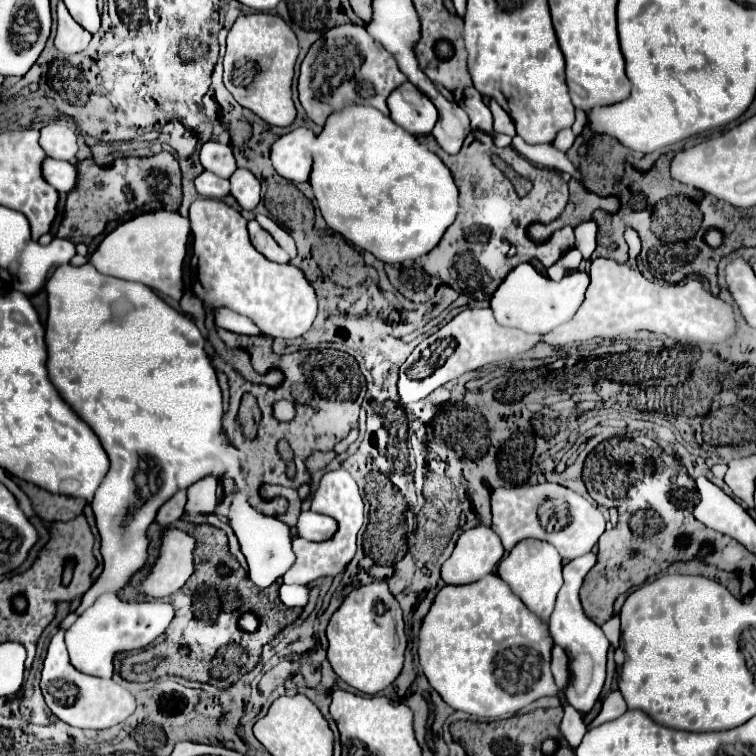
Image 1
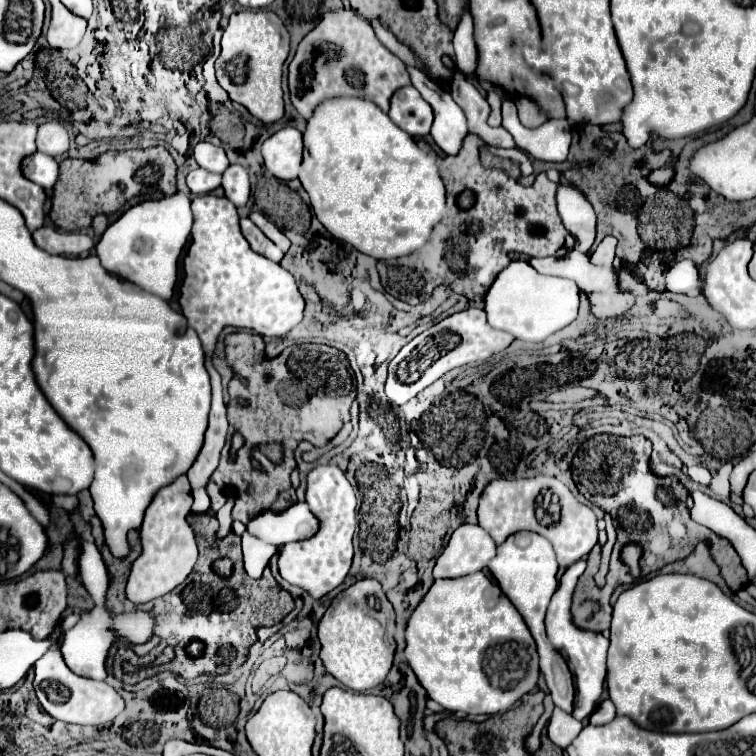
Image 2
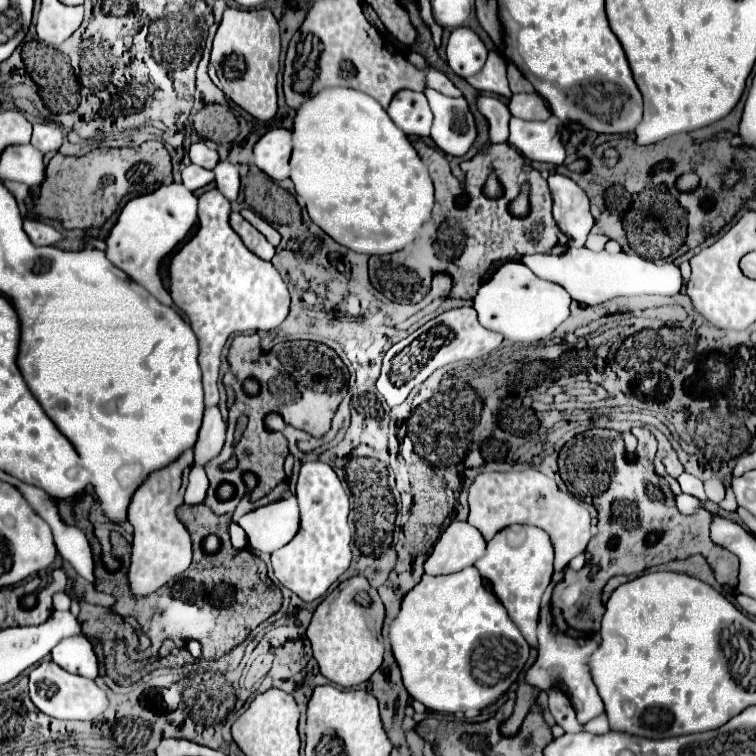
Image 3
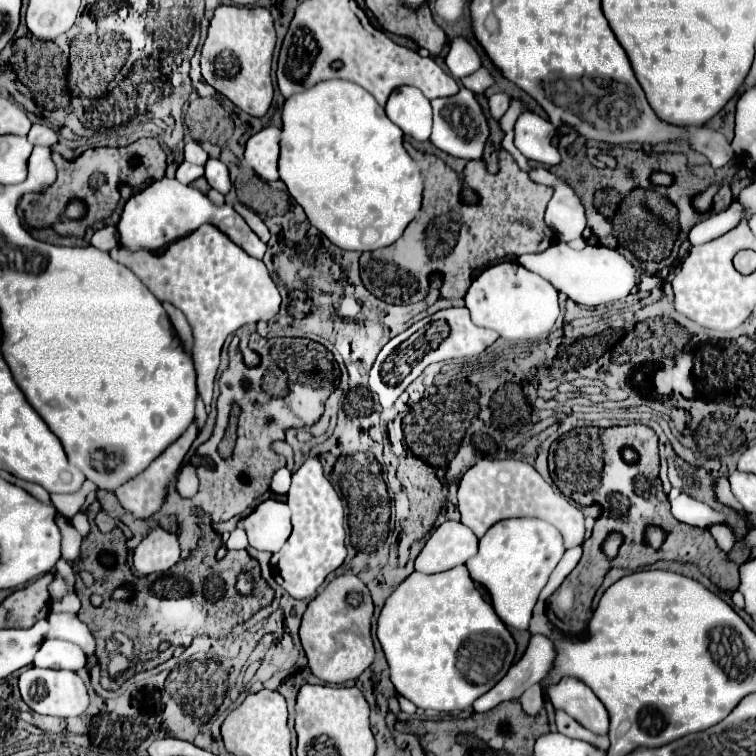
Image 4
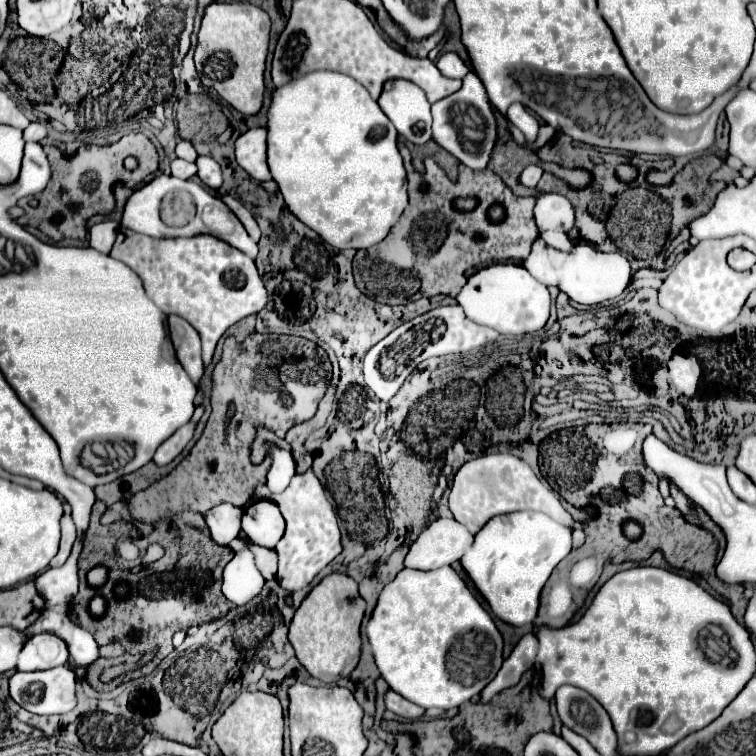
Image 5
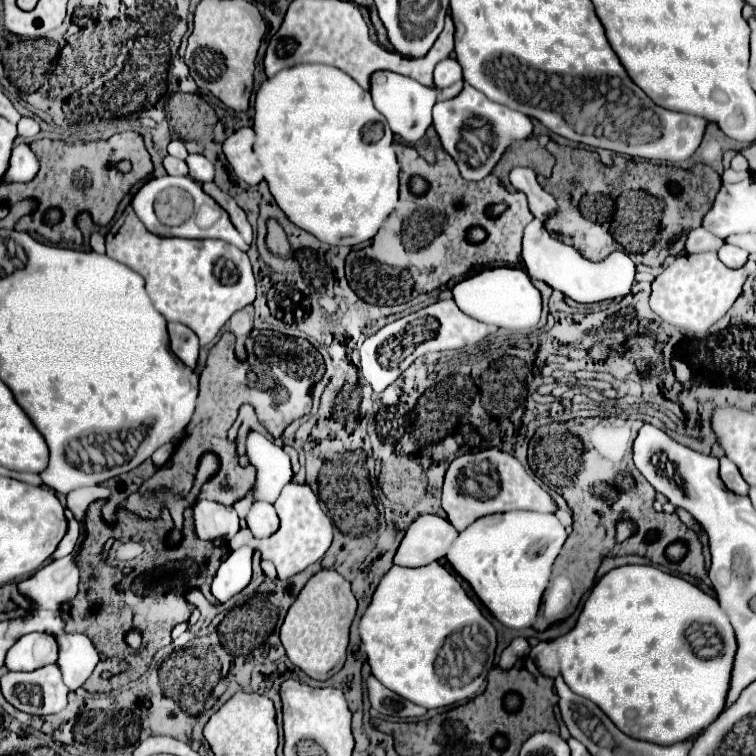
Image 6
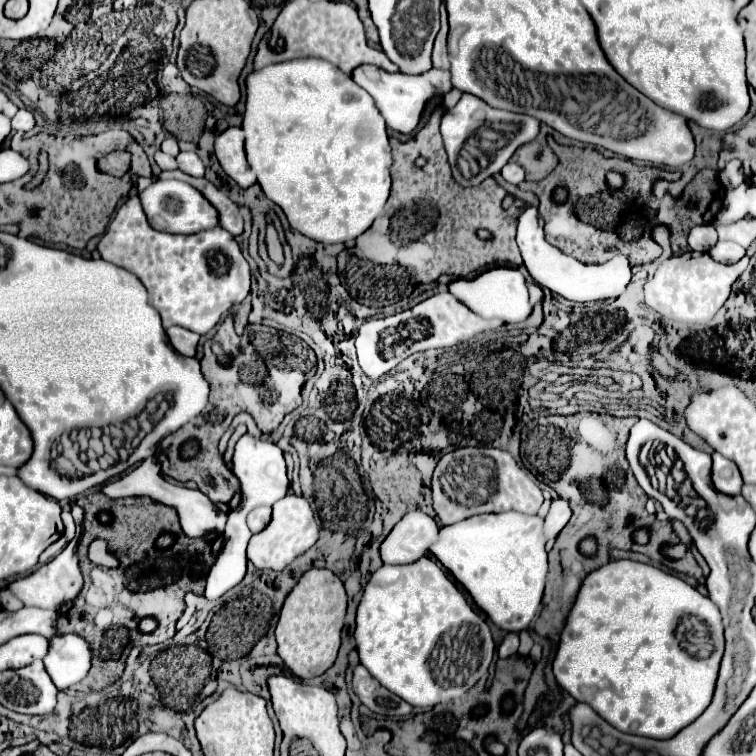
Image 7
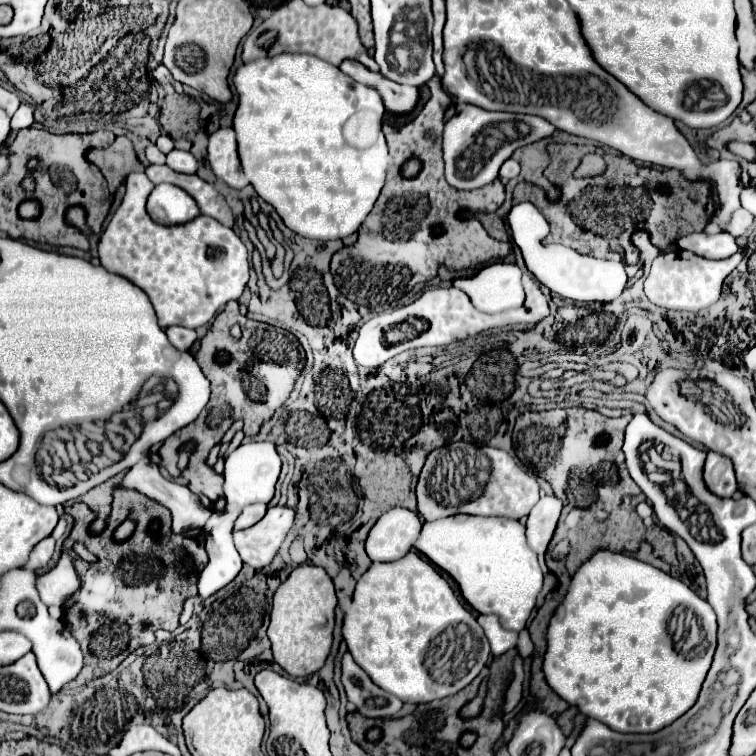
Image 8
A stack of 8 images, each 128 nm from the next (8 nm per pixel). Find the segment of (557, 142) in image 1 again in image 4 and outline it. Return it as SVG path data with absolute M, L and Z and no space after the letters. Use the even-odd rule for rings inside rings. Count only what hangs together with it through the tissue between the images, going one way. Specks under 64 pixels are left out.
M524 112L514 124L516 148L528 160L548 166L556 166L562 160L558 148L552 144L554 134L556 126L534 112Z

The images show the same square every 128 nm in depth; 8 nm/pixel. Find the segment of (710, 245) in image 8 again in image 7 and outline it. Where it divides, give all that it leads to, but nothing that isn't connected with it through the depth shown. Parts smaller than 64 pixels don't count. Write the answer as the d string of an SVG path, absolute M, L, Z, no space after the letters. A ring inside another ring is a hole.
M718 242L710 252L708 252L716 262L722 262L722 264L734 264L738 262L746 250L742 246L738 246L736 242Z

